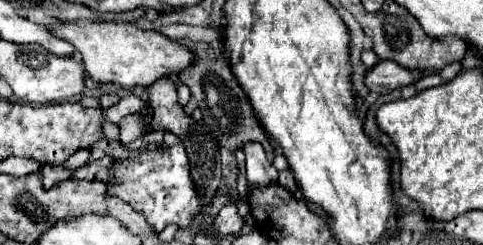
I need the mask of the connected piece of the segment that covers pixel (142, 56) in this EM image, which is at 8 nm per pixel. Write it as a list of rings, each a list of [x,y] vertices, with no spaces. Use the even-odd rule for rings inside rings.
[[[59,22],[51,26],[51,32],[75,46],[75,50],[83,56],[87,74],[97,82],[117,82],[121,86],[147,88],[159,78],[187,70],[195,60],[193,52],[187,46],[163,36],[157,30],[143,30],[137,24],[129,22]]]

